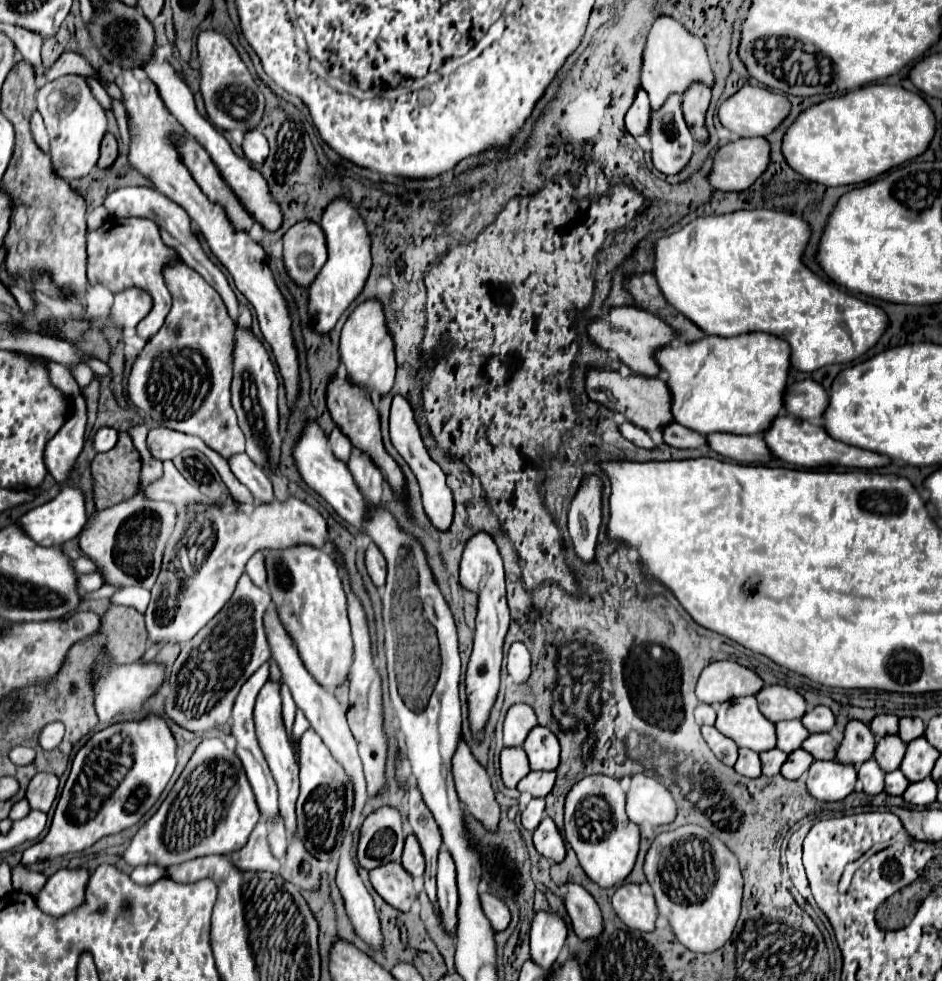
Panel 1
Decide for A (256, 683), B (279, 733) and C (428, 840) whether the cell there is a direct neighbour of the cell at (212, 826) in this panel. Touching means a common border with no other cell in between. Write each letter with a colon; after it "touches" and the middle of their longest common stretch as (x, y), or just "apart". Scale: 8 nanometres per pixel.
A: touches (248, 781)
B: apart
C: apart

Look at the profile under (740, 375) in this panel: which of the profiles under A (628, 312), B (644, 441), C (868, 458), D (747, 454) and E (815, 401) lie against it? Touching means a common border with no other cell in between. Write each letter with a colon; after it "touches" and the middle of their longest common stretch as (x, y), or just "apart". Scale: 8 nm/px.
A: touches (656, 356)
B: apart
C: touches (771, 422)
D: touches (735, 433)
E: touches (784, 397)

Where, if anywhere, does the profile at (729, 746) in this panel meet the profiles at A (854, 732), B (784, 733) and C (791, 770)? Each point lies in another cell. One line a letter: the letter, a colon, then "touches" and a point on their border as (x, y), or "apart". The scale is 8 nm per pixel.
A: apart
B: apart
C: apart

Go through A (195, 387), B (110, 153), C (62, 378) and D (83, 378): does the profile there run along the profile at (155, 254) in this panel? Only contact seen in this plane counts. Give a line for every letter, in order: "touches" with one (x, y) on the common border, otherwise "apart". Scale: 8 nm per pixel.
A: touches (168, 294)
B: apart
C: apart
D: apart

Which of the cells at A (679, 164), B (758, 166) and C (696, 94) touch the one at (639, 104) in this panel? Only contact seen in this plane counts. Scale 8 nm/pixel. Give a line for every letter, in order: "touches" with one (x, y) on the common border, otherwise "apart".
A: touches (649, 121)
B: apart
C: apart

